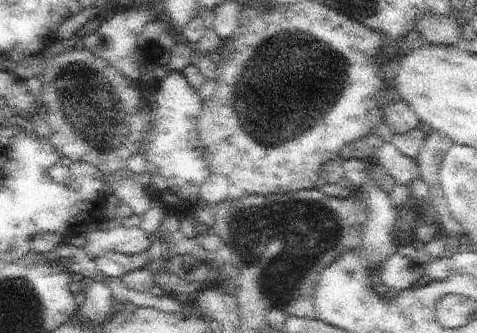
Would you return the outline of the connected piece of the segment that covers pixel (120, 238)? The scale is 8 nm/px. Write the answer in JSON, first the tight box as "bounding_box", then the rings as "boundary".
{"bounding_box":[84,224,152,260],"boundary":[[[117,224],[107,231],[92,231],[85,234],[84,252],[96,260],[103,252],[116,251],[136,255],[150,248],[152,238],[140,226]]]}

